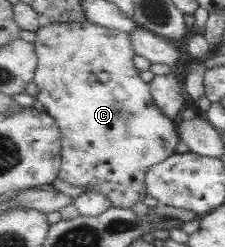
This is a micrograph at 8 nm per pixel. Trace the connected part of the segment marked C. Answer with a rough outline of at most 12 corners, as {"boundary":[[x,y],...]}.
{"boundary":[[47,22],[35,98],[57,178],[130,209],[178,121],[128,32]]}

